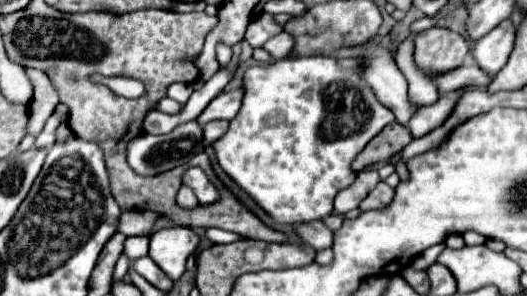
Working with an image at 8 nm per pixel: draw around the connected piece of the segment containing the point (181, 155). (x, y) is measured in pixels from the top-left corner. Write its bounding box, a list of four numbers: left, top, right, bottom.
[127,121,203,177]

